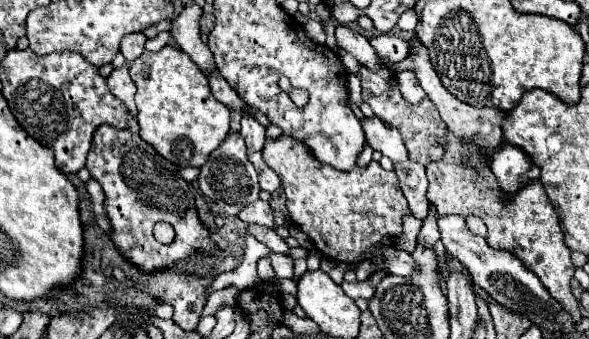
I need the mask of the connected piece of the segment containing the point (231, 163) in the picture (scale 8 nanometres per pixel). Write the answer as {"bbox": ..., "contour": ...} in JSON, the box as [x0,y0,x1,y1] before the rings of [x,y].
{"bbox":[197,133,261,215],"contour":[[[229,133],[225,137],[225,141],[209,155],[207,163],[201,167],[197,183],[199,183],[201,193],[227,215],[237,215],[241,211],[241,207],[257,201],[259,191],[261,191],[259,181],[257,181],[257,171],[247,159],[245,143],[239,133]]]}

